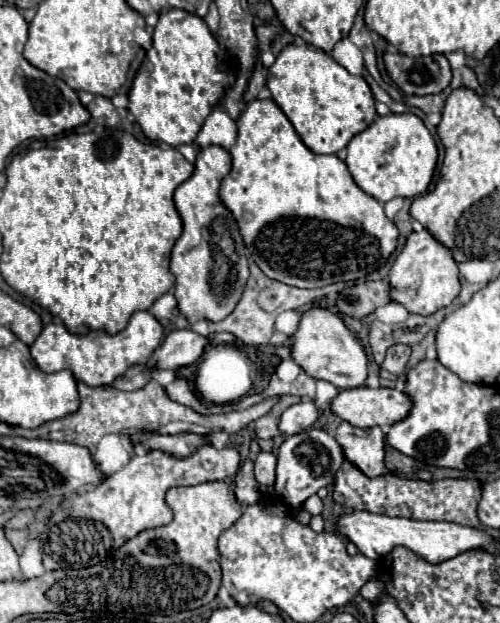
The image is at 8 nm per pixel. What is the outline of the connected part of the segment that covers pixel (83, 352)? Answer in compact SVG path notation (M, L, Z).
M137 311L131 315L129 325L117 333L109 335L105 331L89 331L87 335L75 335L65 329L61 323L51 323L43 327L41 335L31 345L31 357L35 365L45 373L71 371L77 381L89 387L109 387L119 375L123 375L131 365L147 363L153 351L163 341L161 323L147 311Z

